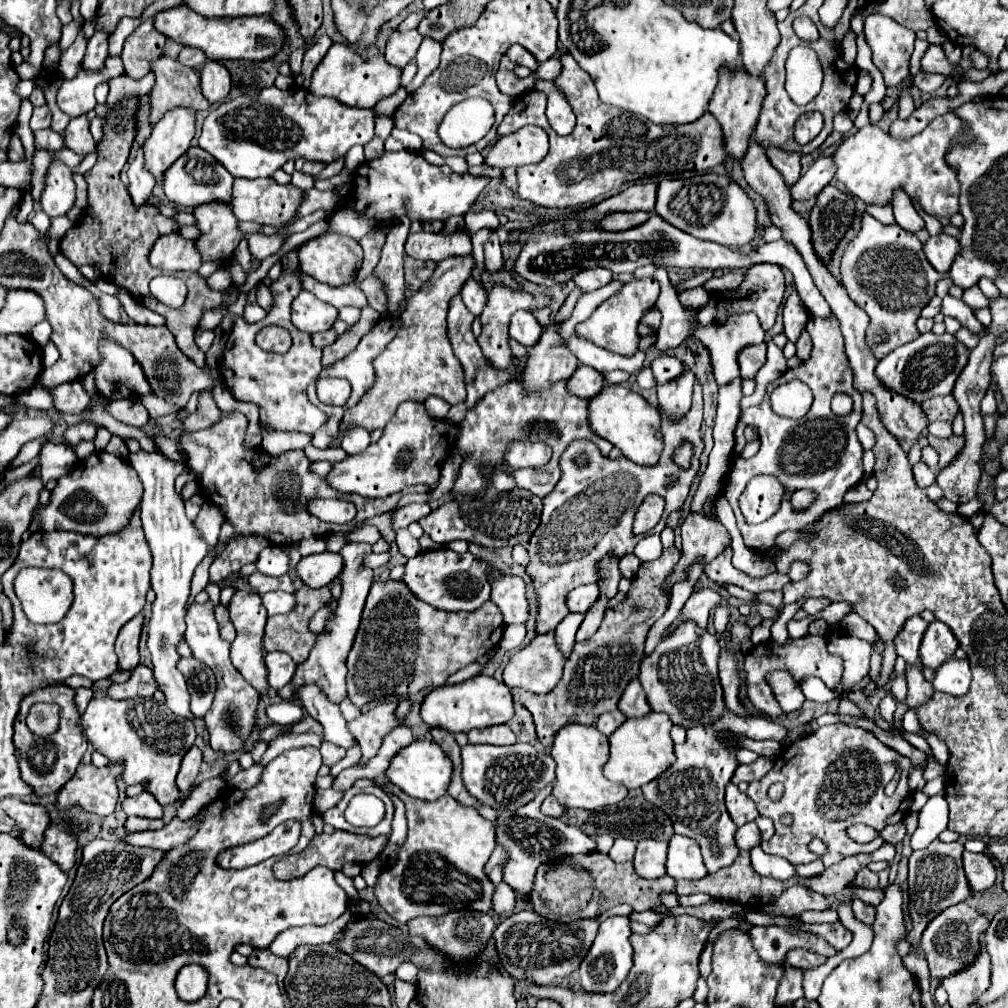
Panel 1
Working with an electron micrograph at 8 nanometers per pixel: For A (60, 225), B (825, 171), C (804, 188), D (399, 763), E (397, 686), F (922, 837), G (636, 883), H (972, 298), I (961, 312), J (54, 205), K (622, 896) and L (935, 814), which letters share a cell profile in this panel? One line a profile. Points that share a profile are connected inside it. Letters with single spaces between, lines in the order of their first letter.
A
B C
D
E
F L
G K
H
I
J

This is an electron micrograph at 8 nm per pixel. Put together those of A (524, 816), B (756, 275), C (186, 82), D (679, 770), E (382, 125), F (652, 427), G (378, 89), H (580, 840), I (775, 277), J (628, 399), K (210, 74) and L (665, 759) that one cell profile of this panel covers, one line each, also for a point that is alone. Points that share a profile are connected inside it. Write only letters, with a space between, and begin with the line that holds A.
A H
B I
C
D
E
F J
G
K
L

